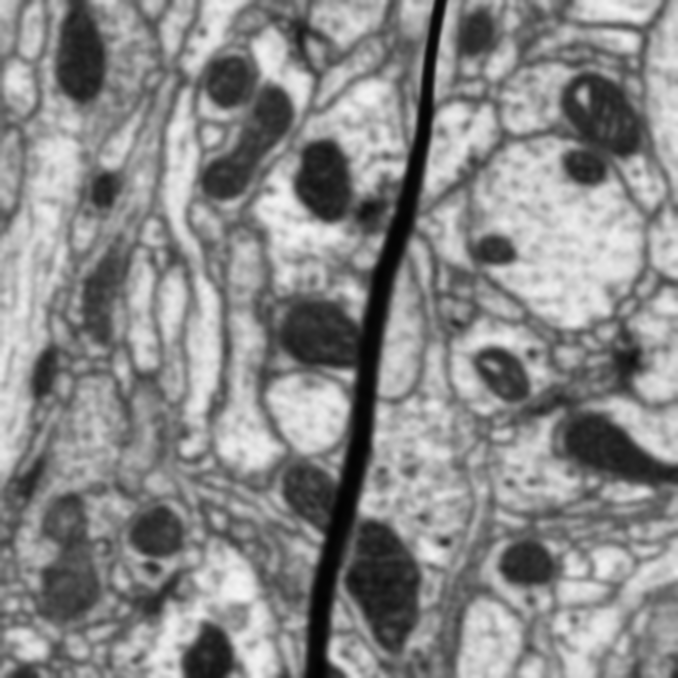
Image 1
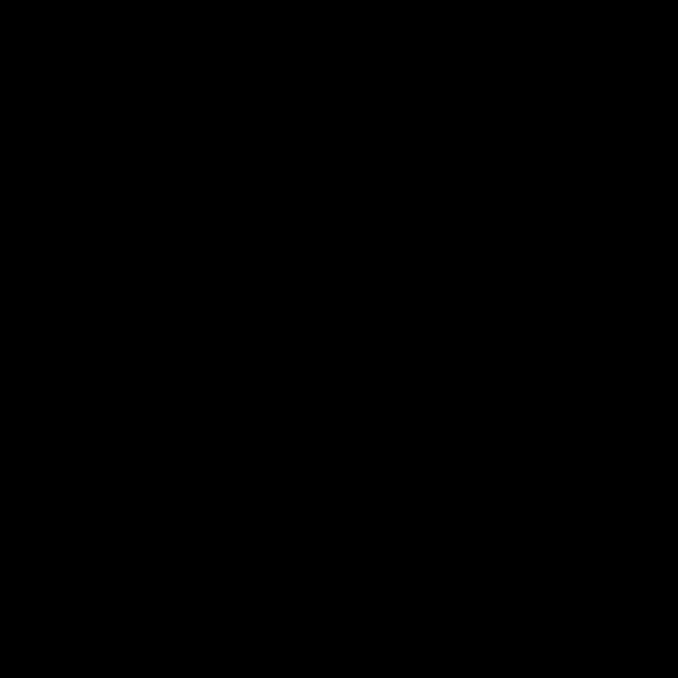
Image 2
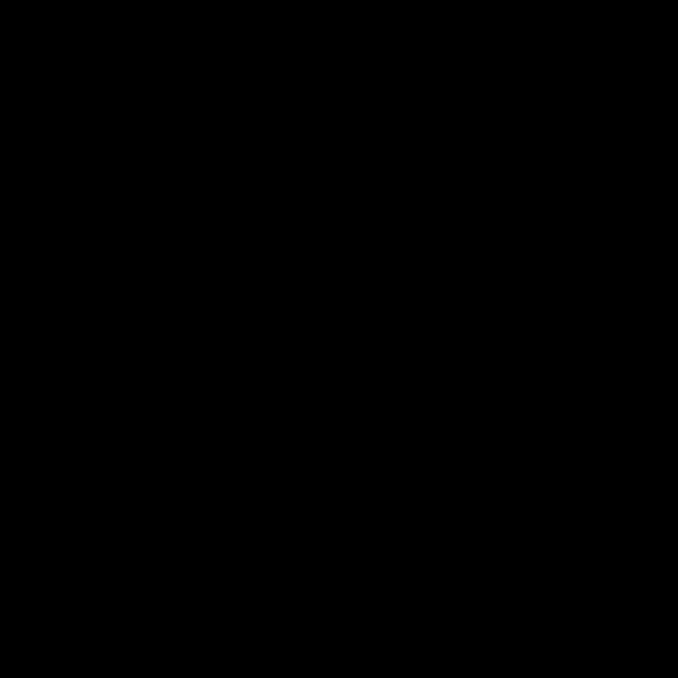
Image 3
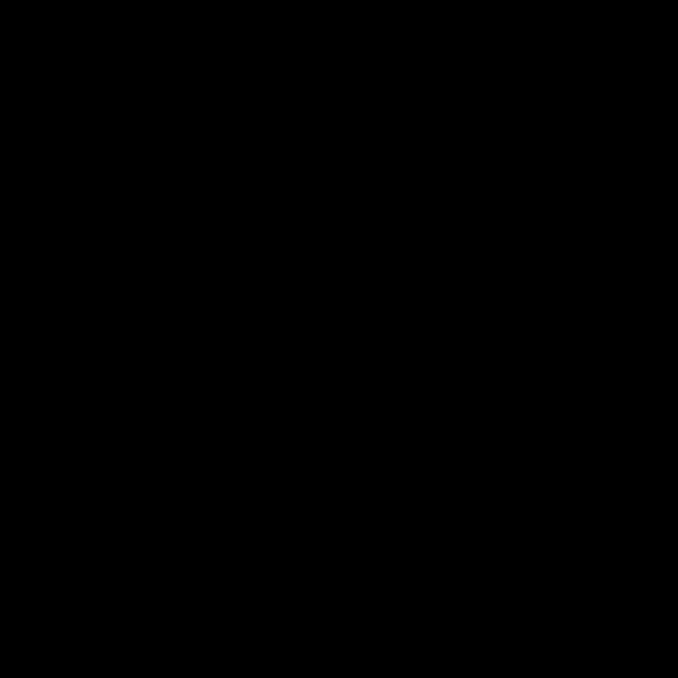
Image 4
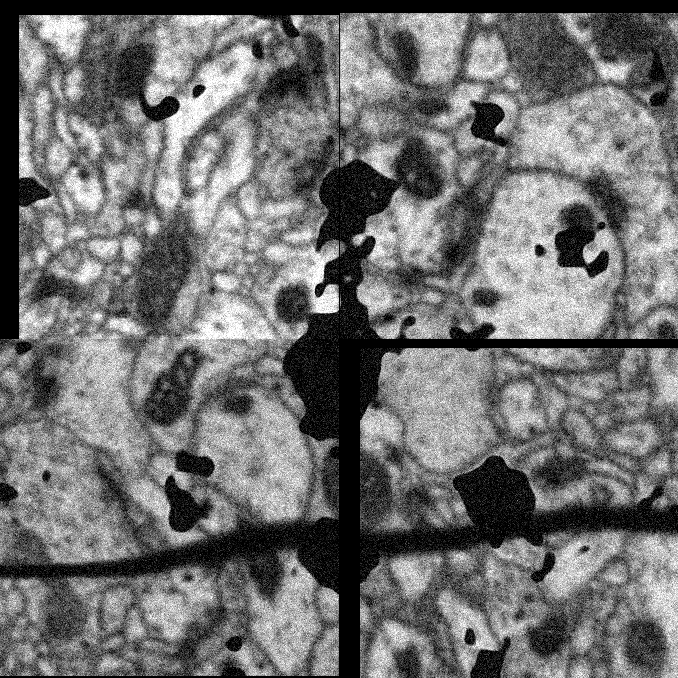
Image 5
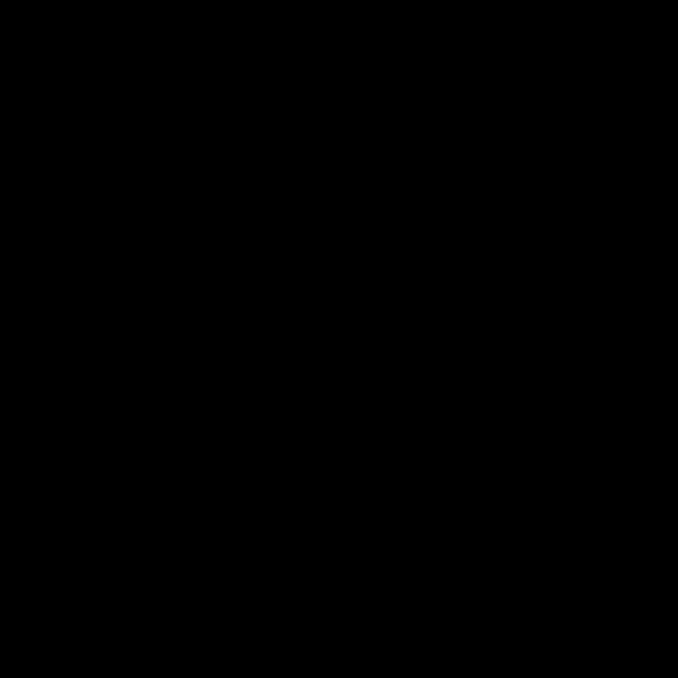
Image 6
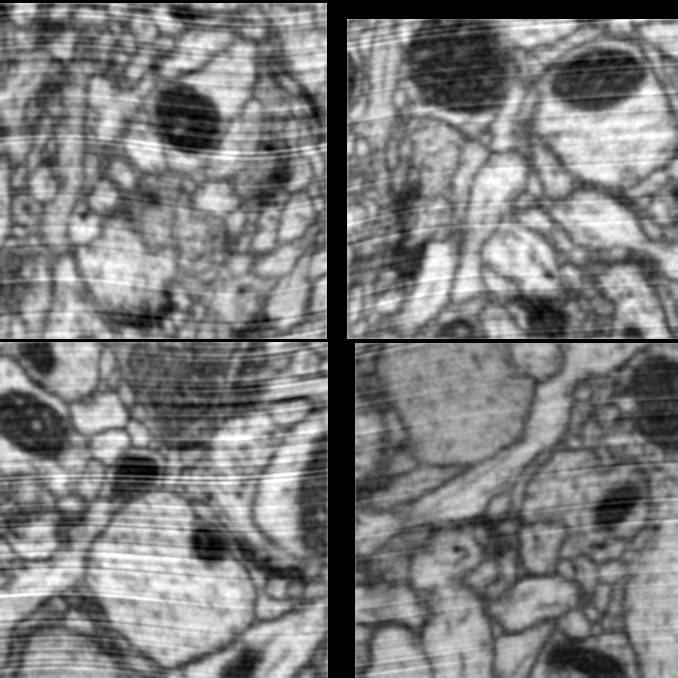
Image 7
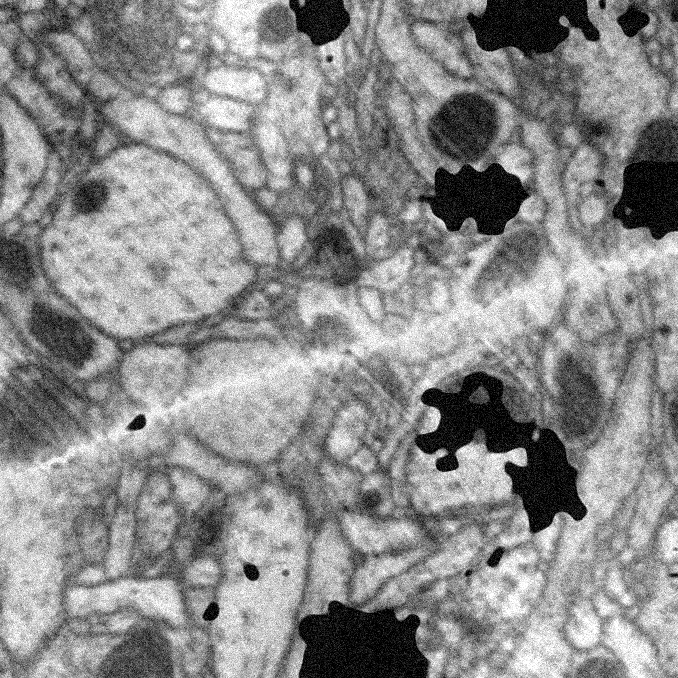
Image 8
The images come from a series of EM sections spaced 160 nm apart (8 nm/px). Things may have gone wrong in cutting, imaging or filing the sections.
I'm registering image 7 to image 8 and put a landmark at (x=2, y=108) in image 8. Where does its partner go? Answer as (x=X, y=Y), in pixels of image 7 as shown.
(x=298, y=464)

